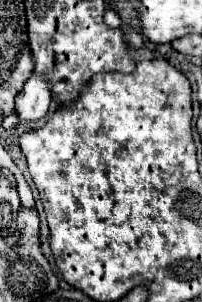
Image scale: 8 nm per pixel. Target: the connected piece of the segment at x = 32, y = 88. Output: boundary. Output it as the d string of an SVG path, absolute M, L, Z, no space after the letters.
M30 76L30 80L24 84L24 90L16 96L16 114L20 118L20 124L24 122L36 122L46 116L52 102L50 94L50 82L44 76Z

